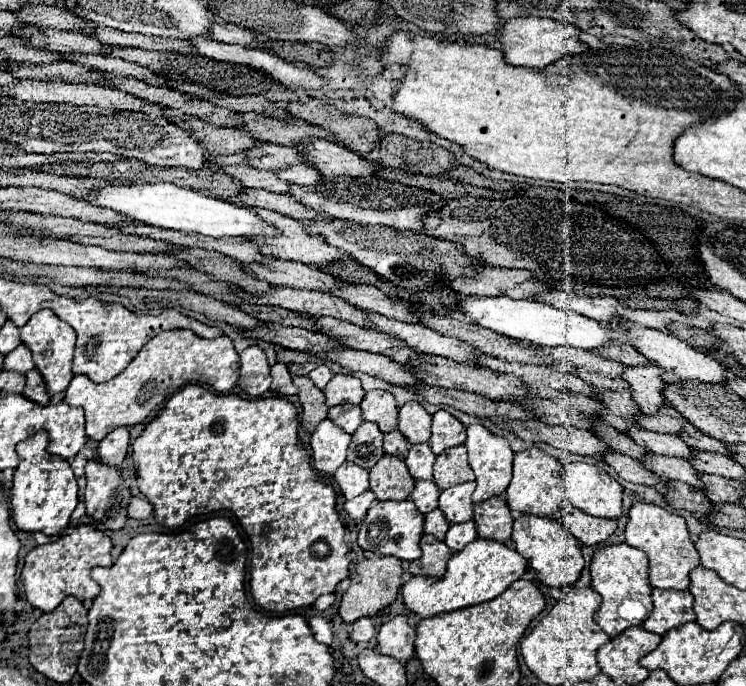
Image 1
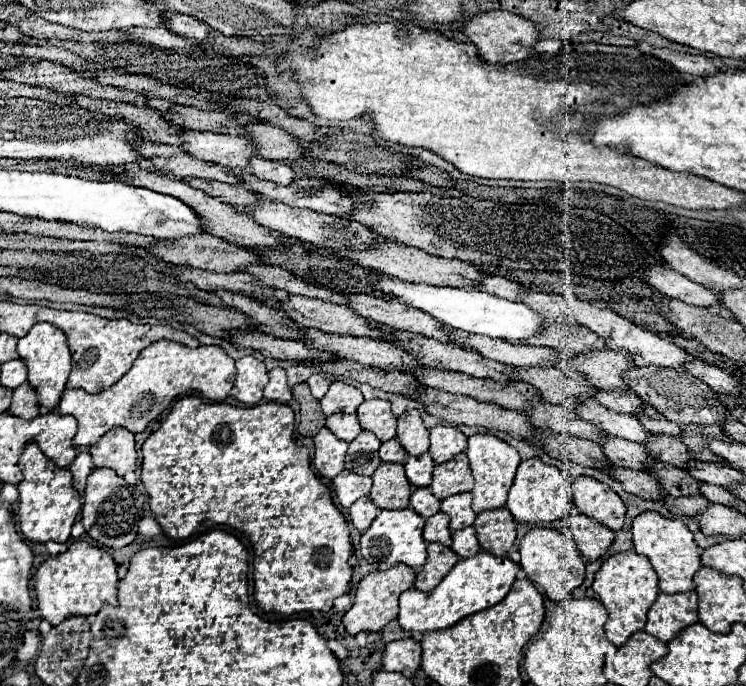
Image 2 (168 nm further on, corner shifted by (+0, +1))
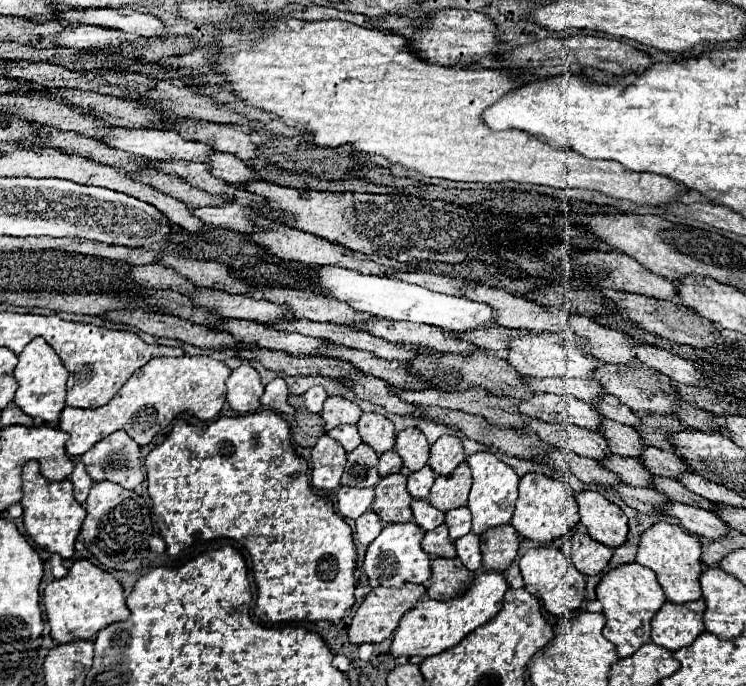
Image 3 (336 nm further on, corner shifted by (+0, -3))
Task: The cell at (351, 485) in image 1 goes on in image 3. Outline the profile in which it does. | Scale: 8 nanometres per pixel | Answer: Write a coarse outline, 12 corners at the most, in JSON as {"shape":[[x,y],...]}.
{"shape":[[373,488],[337,490],[341,516],[357,520],[375,500]]}

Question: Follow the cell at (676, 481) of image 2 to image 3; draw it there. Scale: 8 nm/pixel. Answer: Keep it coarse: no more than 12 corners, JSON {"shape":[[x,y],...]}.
{"shape":[[617,454],[599,460],[629,486],[651,486],[651,474]]}

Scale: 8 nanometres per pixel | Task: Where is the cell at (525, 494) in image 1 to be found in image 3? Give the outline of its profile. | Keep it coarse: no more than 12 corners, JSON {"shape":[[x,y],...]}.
{"shape":[[525,474],[511,526],[547,544],[579,522],[573,490]]}

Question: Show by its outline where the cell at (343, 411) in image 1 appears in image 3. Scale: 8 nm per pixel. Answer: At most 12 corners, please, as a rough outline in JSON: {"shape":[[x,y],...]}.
{"shape":[[339,426],[329,432],[347,452],[361,444],[355,426]]}

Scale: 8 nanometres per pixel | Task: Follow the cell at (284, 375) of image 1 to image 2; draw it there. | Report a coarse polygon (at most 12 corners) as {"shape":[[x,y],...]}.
{"shape":[[283,368],[269,372],[265,398],[289,402],[291,390]]}

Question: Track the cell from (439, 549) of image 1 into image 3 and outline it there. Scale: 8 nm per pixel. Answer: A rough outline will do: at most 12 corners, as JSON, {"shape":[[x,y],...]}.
{"shape":[[459,558],[431,562],[427,596],[457,598],[475,574]]}

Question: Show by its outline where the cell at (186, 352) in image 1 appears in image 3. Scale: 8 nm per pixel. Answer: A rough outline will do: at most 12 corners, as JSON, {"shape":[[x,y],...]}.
{"shape":[[155,358],[95,410],[67,406],[69,456],[125,430],[147,446],[179,414],[213,420],[231,370]]}

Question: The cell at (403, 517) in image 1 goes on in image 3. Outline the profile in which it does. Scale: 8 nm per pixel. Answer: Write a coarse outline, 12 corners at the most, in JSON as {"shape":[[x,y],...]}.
{"shape":[[387,524],[367,546],[373,584],[427,584],[417,524]]}

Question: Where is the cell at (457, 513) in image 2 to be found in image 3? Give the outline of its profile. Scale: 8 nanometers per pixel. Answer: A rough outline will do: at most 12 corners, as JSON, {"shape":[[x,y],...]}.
{"shape":[[455,508],[445,512],[449,538],[471,532],[469,508]]}

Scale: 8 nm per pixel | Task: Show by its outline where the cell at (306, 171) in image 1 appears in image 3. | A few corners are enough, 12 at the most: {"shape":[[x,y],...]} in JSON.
{"shape":[[211,152],[207,168],[223,182],[243,184],[255,172],[243,160]]}

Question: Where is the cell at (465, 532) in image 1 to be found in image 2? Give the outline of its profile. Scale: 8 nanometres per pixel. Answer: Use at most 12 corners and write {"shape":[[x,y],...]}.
{"shape":[[467,526],[453,532],[451,550],[461,558],[481,550],[475,528]]}

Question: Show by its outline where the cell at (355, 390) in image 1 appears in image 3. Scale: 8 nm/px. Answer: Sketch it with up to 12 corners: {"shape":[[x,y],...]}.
{"shape":[[341,396],[325,400],[325,432],[341,424],[357,424],[363,412]]}

